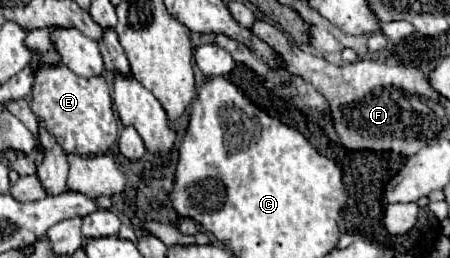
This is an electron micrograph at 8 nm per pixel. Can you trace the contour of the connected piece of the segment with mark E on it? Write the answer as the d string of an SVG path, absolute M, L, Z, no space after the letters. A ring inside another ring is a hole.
M63 64L41 66L29 94L29 108L65 152L77 156L105 154L117 140L117 120L111 108L109 84L103 76L81 78Z

